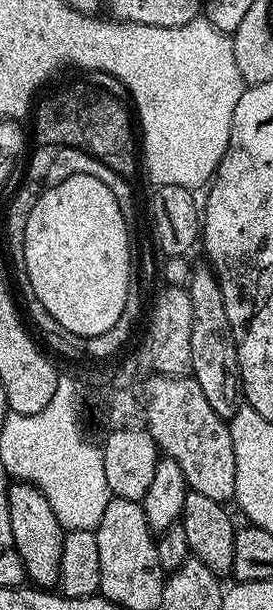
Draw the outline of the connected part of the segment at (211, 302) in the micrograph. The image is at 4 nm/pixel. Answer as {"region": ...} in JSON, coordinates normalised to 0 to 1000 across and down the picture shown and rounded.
{"region":[[[740,434],[711,438],[681,462],[692,489],[707,492],[707,590],[696,611],[722,623],[722,630],[736,630],[736,643],[751,643],[751,656],[766,656],[780,675],[795,675],[795,682],[821,689],[839,689],[872,675],[883,659],[868,570],[853,538],[824,511],[824,485],[810,485],[802,451],[769,434]]]}

